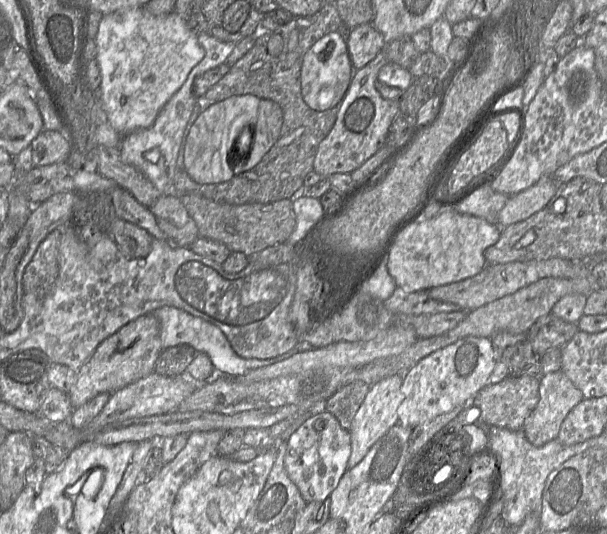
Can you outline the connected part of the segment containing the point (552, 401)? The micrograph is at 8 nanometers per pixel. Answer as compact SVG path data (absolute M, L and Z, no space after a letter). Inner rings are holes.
M562 370L539 377L539 401L524 421L527 440L540 447L557 439L568 413L584 399Z

